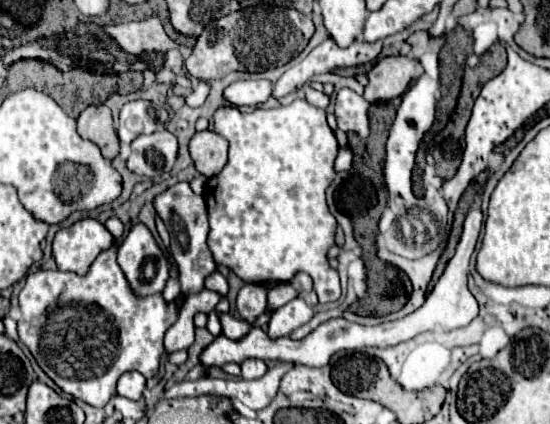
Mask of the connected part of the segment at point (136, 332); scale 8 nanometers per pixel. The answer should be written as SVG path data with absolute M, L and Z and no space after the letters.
M113 245L111 249L99 253L99 257L93 261L89 273L85 277L79 277L79 275L73 275L73 273L63 273L63 271L37 271L33 275L27 277L27 283L25 287L21 289L19 293L19 307L21 307L21 319L19 319L19 339L29 347L31 355L35 357L35 361L39 363L39 367L55 381L55 385L67 393L67 395L73 395L75 399L81 399L93 407L103 407L113 395L115 395L115 385L117 385L117 379L127 373L127 371L139 371L143 377L151 379L157 369L159 369L159 357L163 353L163 337L165 337L165 331L177 321L177 311L175 311L175 305L173 303L165 303L161 295L153 295L153 297L145 297L145 299L139 299L139 297L133 297L127 281L125 281L125 275L121 273L117 261L115 261L115 255L117 255L117 245Z

